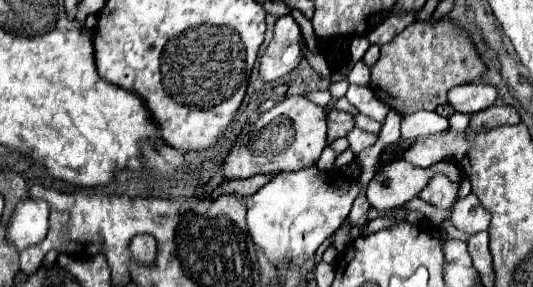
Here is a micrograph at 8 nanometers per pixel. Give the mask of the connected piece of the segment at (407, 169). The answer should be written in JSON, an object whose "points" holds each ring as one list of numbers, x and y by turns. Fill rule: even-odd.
{"points":[[396,160,396,162,390,162,388,166,384,166,380,172,374,174,374,178,370,180,368,184,368,202,380,210,380,212,386,212,386,210,394,210,406,202,410,202,414,196,418,196,418,192,428,184,428,180,436,174,444,174,448,176,452,182,460,182,462,180,462,170,456,162,452,160,442,160,430,168,414,168,412,164,408,164,406,160]]}

